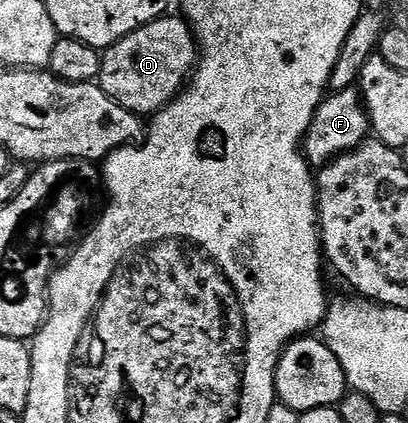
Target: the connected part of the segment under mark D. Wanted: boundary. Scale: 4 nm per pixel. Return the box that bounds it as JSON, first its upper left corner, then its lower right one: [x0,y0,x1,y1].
[97,17,197,116]

